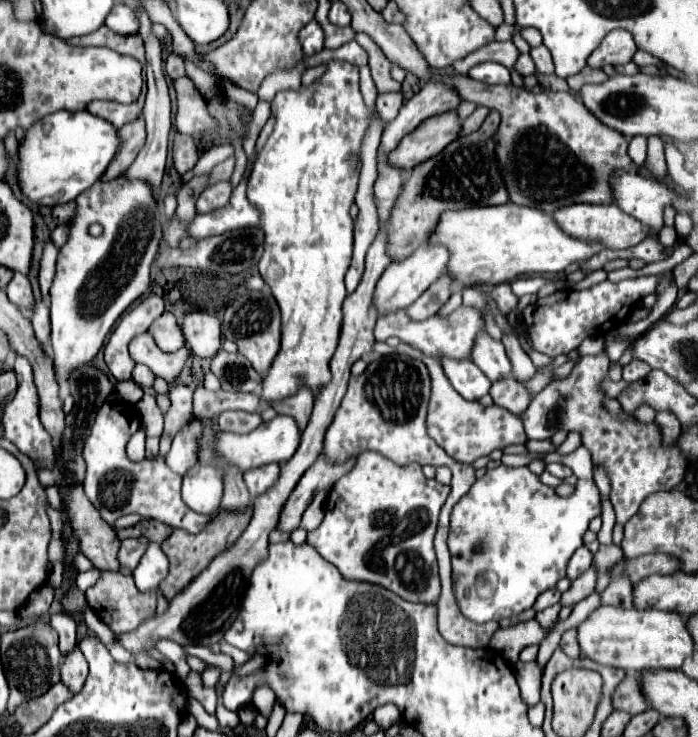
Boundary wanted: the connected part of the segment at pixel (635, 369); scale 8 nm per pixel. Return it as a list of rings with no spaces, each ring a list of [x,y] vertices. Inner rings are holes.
[[[631,360],[631,362],[623,368],[623,380],[631,384],[631,382],[637,382],[637,380],[645,378],[649,372],[651,372],[651,366],[649,366],[647,362]]]

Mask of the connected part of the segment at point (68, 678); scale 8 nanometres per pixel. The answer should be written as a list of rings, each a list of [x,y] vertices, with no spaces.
[[[73,650],[69,658],[65,658],[61,666],[61,682],[69,688],[69,692],[79,694],[87,680],[87,662],[79,650]]]

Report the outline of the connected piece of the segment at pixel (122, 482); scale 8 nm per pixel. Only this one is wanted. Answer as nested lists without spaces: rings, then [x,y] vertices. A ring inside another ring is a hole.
[[[105,402],[97,412],[91,436],[85,442],[83,458],[87,462],[87,476],[83,490],[91,504],[99,510],[101,518],[113,526],[113,522],[125,514],[139,514],[143,518],[165,522],[171,528],[181,528],[187,532],[201,532],[207,524],[207,516],[193,512],[181,500],[181,476],[175,474],[163,456],[145,458],[141,462],[131,462],[125,454],[127,440],[139,428],[137,412],[127,404]]]

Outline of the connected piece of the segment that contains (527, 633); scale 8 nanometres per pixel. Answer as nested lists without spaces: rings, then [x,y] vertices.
[[[527,620],[527,622],[515,624],[515,626],[509,626],[509,628],[499,628],[493,634],[489,646],[495,648],[507,662],[515,662],[523,648],[533,646],[533,644],[539,646],[557,624],[559,624],[559,620],[551,628],[543,628],[537,620]]]

